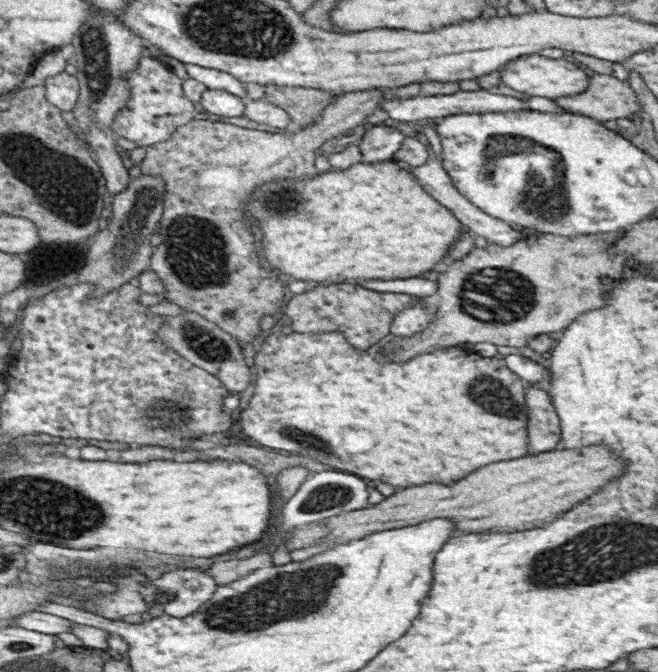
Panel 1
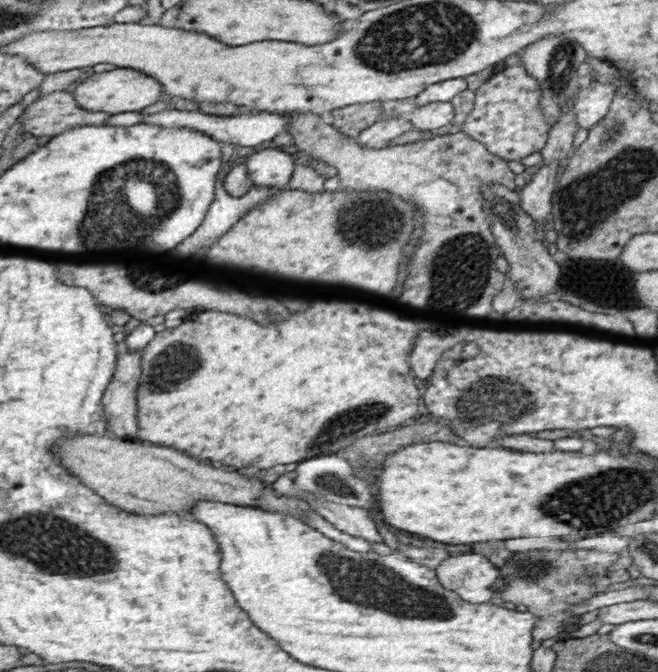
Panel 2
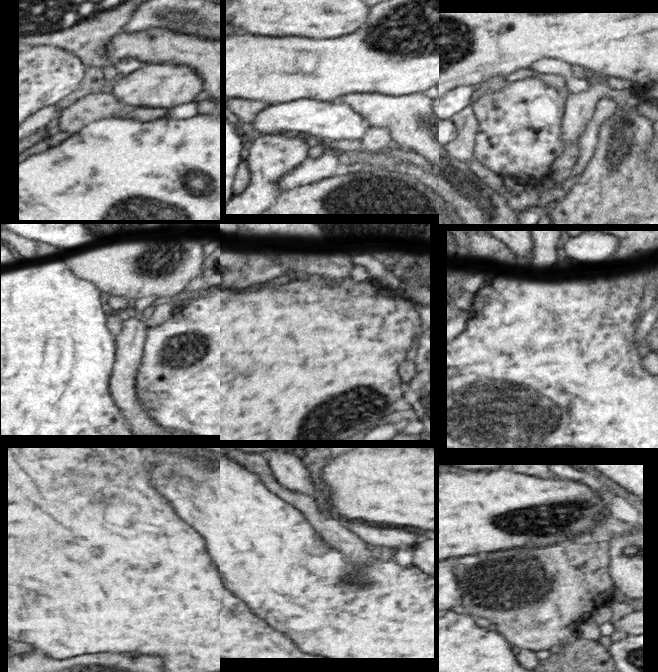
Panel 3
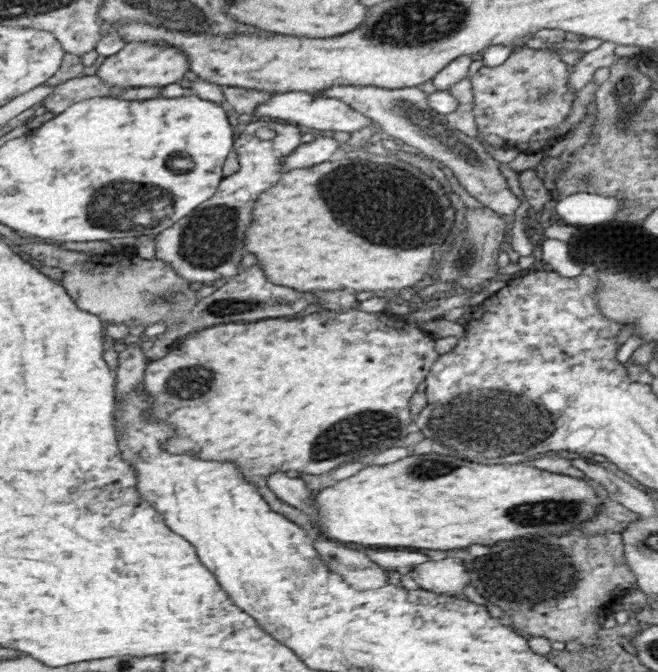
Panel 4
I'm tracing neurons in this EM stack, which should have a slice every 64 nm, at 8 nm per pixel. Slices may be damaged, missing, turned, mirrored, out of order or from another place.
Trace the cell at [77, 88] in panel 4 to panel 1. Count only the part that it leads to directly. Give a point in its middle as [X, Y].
[604, 97]

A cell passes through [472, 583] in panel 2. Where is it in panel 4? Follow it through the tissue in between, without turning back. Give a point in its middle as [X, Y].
[447, 576]

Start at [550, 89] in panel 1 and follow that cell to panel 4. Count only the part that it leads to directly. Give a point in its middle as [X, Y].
[141, 64]

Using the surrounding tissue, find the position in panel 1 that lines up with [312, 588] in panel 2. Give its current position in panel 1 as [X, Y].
[346, 599]

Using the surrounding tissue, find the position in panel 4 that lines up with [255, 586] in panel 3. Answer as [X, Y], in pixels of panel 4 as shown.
[260, 604]

